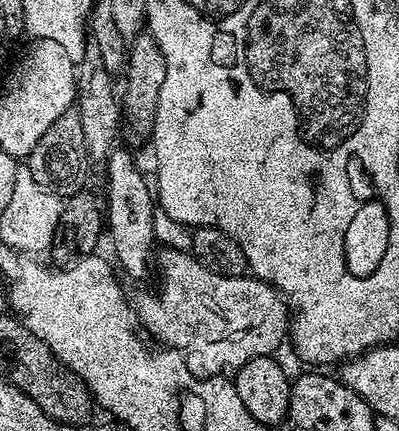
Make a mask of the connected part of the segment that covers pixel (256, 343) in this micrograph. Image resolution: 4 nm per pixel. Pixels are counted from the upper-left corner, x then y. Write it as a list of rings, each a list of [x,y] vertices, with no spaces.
[[[162,247],[156,253],[155,268],[156,264],[161,271],[161,289],[157,293],[145,292],[135,300],[135,313],[140,327],[158,345],[183,350],[189,361],[189,368],[199,378],[236,373],[237,369],[251,362],[251,358],[273,356],[284,340],[286,343],[291,332],[291,309],[281,293],[264,280],[259,280],[252,274],[211,274],[207,266],[200,264],[188,251],[179,248]]]

